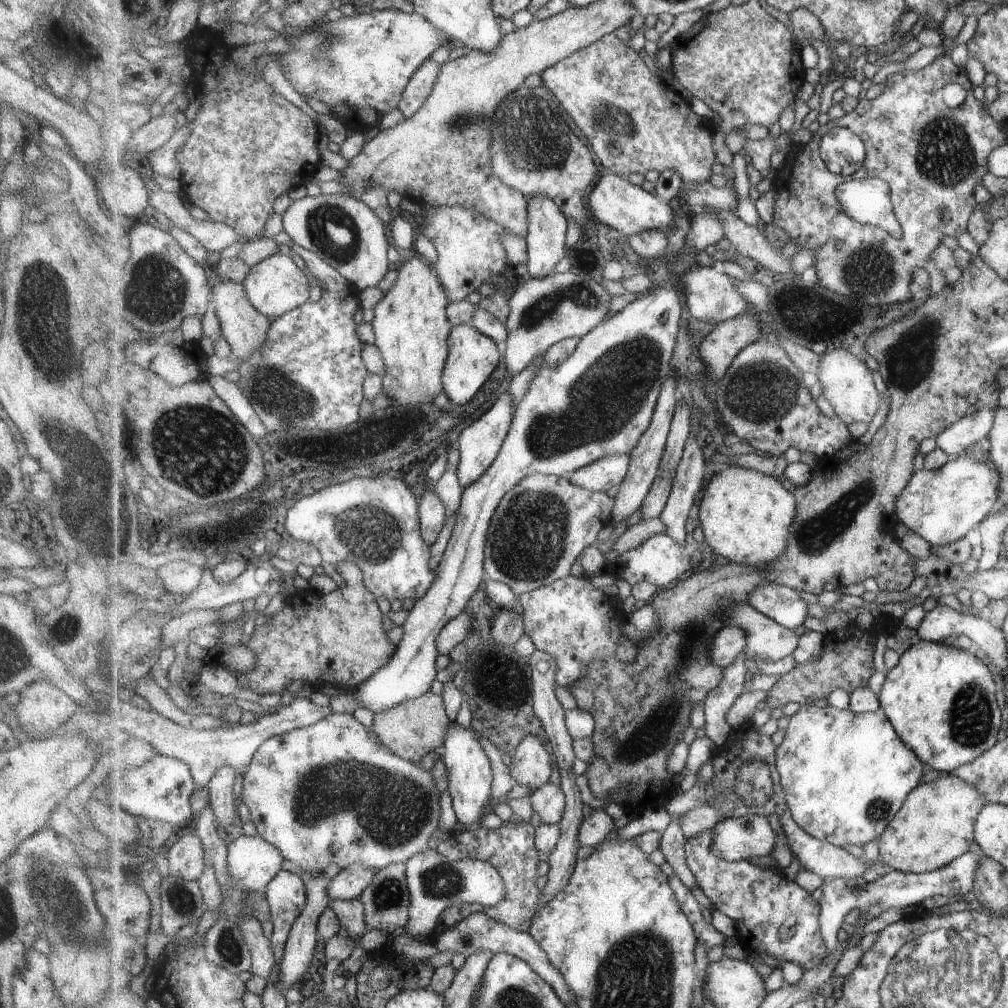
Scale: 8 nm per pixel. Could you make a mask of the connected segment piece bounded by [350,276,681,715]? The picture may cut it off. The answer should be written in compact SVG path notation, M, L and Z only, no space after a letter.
M678 276L677 284L675 280L669 280L661 288L653 290L649 296L645 295L645 298L629 304L623 312L600 322L597 328L579 340L576 351L560 365L548 365L544 360L540 371L531 381L525 398L516 408L511 430L504 440L499 456L489 470L462 493L456 525L437 566L436 580L427 594L403 614L401 622L404 631L397 651L389 664L381 667L372 677L350 692L361 707L368 708L375 715L395 708L406 700L419 698L429 691L437 676L437 639L445 625L464 612L477 589L483 586L487 576L484 562L491 522L495 511L500 507L501 499L511 489L533 473L567 476L606 456L630 454L637 446L653 420L660 392L668 379L669 360L673 358L681 332L681 292L677 290L677 286Z

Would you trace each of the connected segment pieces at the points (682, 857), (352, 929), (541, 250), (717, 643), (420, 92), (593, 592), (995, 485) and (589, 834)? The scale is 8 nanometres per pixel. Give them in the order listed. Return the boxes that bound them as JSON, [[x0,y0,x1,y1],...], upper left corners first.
[[659,821,698,889],[330,897,369,937],[525,195,567,277],[708,627,747,667],[399,60,442,118],[519,575,628,687],[896,453,1000,545],[578,808,618,847]]

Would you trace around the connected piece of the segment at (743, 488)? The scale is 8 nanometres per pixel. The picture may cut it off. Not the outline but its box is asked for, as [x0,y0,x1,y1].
[699,466,799,567]

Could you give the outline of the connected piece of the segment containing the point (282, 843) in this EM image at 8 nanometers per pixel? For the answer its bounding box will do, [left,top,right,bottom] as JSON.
[240,713,441,877]

